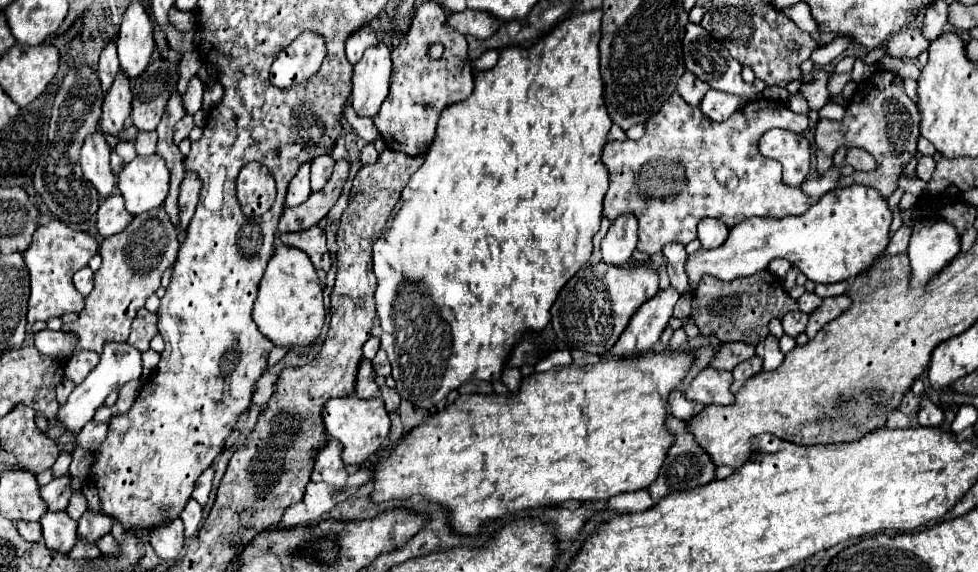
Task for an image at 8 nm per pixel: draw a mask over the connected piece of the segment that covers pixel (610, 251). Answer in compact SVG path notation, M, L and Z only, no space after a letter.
M631 213L617 217L601 241L603 261L611 265L627 265L637 247L637 219Z

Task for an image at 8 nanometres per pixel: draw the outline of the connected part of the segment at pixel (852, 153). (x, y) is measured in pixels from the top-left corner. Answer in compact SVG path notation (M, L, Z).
M849 149L847 163L853 169L877 169L877 161L873 161L873 157L863 149Z

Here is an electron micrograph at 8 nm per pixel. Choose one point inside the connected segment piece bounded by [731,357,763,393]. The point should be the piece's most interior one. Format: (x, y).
(747, 369)

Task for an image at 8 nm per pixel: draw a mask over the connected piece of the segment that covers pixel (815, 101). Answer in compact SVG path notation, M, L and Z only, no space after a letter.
M815 71L811 83L803 83L799 93L807 99L809 109L819 111L825 103L827 103L827 81L829 81L829 73L827 71Z

